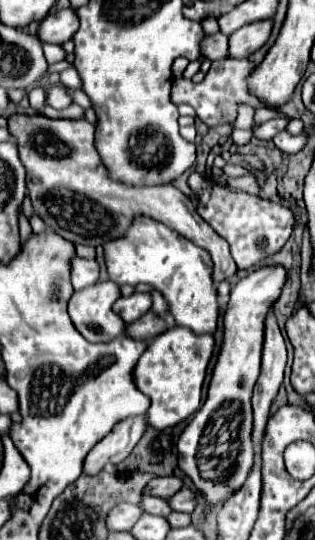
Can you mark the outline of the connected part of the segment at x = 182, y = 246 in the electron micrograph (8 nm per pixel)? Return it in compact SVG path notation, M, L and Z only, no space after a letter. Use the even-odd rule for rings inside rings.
M135 218L131 230L123 238L103 244L103 248L109 278L115 284L137 286L147 282L167 298L175 324L187 326L197 334L213 334L217 330L219 302L213 284L213 262L207 250L151 218Z

